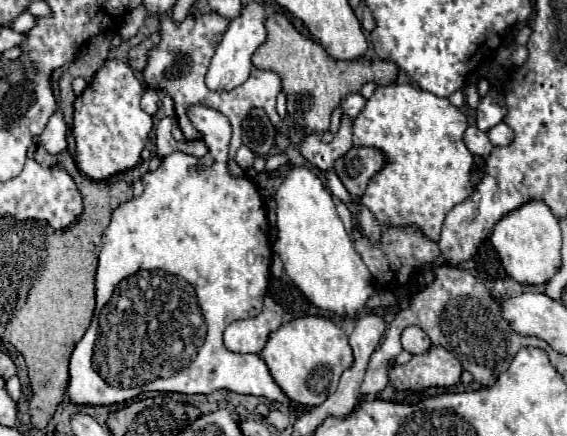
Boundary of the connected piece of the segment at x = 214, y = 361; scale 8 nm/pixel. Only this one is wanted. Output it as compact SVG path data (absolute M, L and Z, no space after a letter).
M191 106L189 118L191 118L193 126L203 132L203 142L209 146L209 154L203 156L203 158L195 158L195 156L189 156L189 154L183 154L183 152L173 152L171 156L163 158L161 166L155 172L145 174L143 196L121 204L113 212L111 224L103 232L105 244L99 252L95 316L93 316L93 322L87 328L85 336L75 346L75 350L71 354L71 364L69 364L71 378L69 378L69 386L67 386L67 396L75 404L99 404L99 406L115 404L115 402L119 404L119 402L127 402L127 400L139 396L141 392L149 392L149 390L183 392L183 394L211 394L219 388L227 388L231 392L261 396L261 398L267 398L271 402L279 402L283 406L289 406L287 396L281 392L277 382L271 378L269 368L265 366L265 362L261 360L259 354L235 354L235 352L231 352L223 346L225 326L229 326L235 320L253 318L263 308L263 296L265 296L265 290L267 290L267 284L269 284L269 264L271 264L271 244L269 244L269 238L267 238L269 222L265 222L265 216L267 216L265 204L259 196L259 190L255 188L255 184L249 178L233 178L227 170L227 146L229 146L229 140L231 140L231 126L229 126L227 118L223 118L223 114L219 114L217 110L211 110L207 106Z

